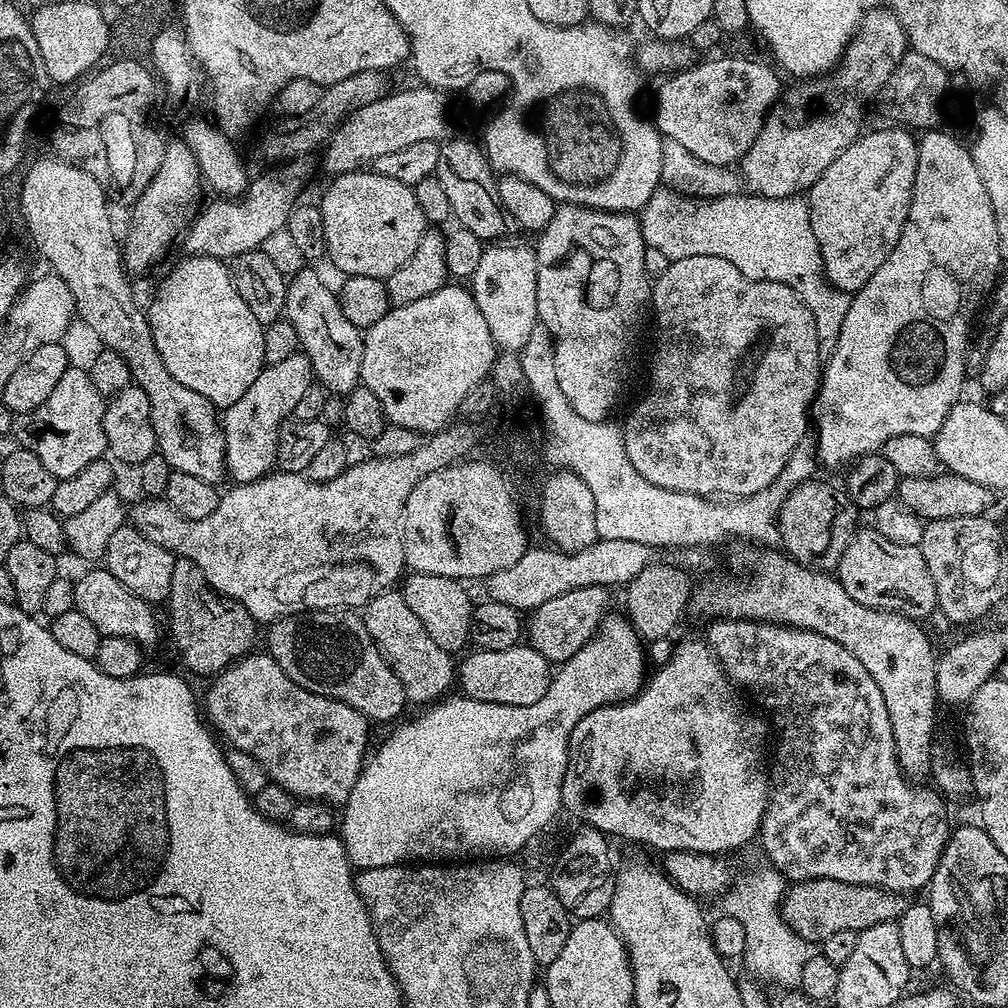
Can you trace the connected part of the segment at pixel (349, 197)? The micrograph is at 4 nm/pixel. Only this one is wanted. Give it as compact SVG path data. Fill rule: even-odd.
M374 170L347 172L335 177L332 185L324 192L324 197L318 200L318 207L322 214L322 226L326 226L327 259L338 271L344 272L345 277L369 276L384 280L394 270L414 254L418 242L426 230L426 221L418 206L418 198L413 185L397 182L394 178L386 178Z

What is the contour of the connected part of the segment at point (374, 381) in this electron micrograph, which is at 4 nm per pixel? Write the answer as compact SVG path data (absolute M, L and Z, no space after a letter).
M449 282L434 290L434 294L418 298L418 302L389 307L385 316L367 328L362 346L360 382L374 393L378 402L382 402L387 423L406 426L406 430L421 434L431 434L453 423L466 394L470 394L478 382L489 379L497 355L490 326L486 326L486 318L482 318L482 310L478 310L478 302L471 291L459 283Z

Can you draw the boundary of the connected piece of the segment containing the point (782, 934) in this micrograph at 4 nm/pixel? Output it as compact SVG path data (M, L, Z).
M771 866L763 867L746 873L737 884L735 881L723 893L722 912L723 915L738 918L738 922L742 922L742 927L746 929L746 950L742 964L745 964L754 975L761 976L772 984L796 986L802 978L806 944L794 930L790 930L784 917L780 915L780 902L784 899L786 891L785 877Z

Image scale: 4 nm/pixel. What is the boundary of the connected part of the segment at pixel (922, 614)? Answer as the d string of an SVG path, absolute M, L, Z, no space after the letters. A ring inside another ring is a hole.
M875 526L861 527L855 533L841 556L838 579L854 602L887 612L901 612L917 622L924 622L938 608L934 578L930 578L926 558L922 558L919 547L890 542Z

